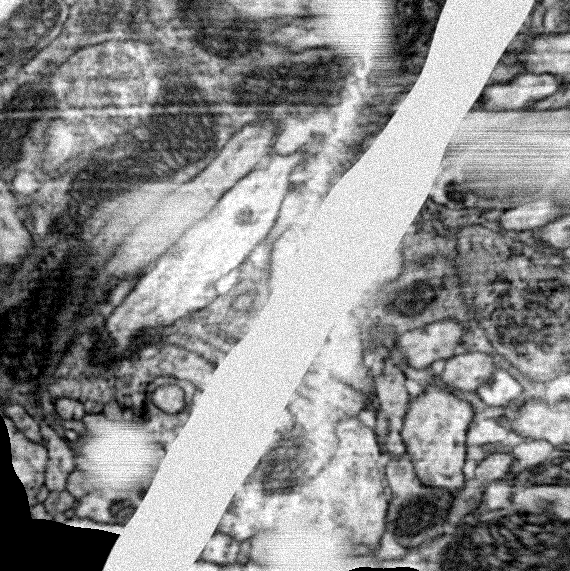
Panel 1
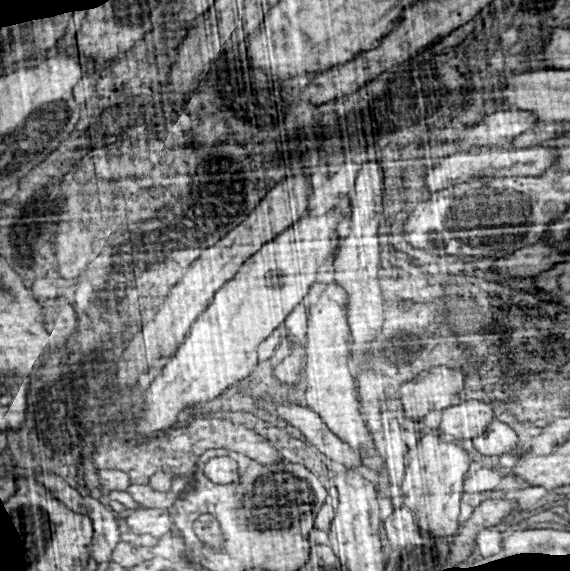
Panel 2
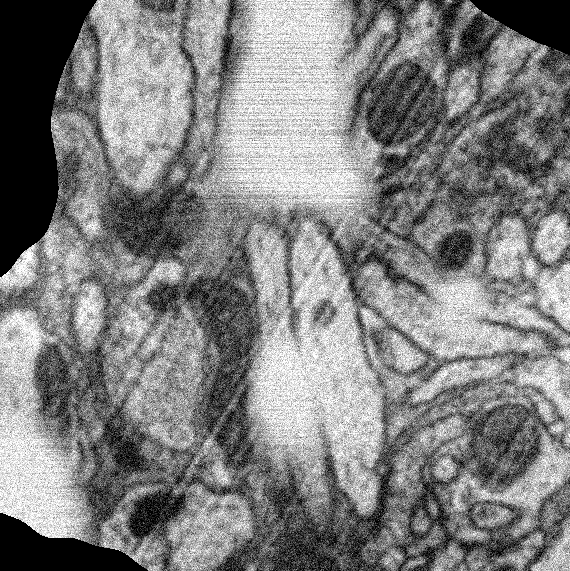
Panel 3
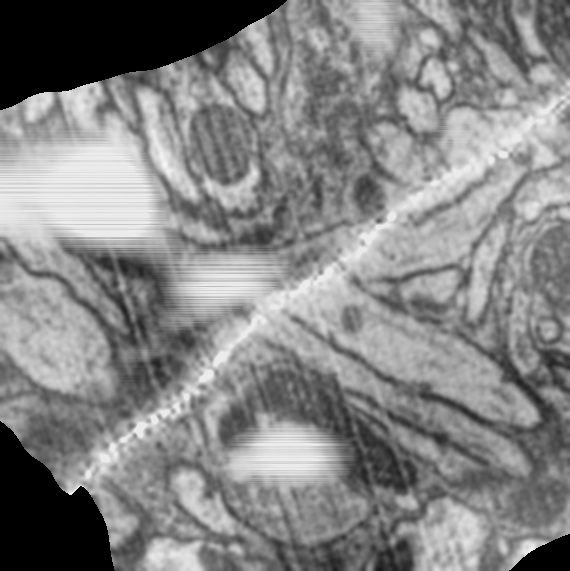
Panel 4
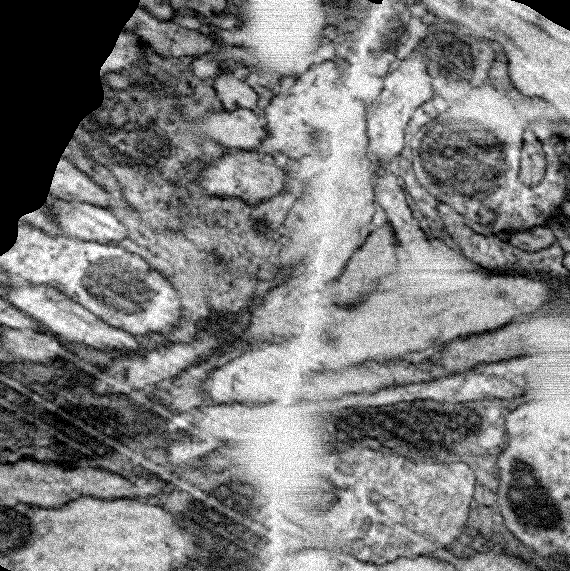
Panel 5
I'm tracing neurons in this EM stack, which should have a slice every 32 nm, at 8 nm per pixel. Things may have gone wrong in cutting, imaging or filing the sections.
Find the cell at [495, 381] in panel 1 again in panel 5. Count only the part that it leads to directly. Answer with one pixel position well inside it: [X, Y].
[235, 92]

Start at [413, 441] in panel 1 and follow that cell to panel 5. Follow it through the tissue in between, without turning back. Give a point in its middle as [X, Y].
[301, 121]

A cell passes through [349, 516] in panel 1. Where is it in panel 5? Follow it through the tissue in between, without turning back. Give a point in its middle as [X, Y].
[406, 87]

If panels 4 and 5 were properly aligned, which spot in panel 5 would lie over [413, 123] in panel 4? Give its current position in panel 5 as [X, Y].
[248, 144]

